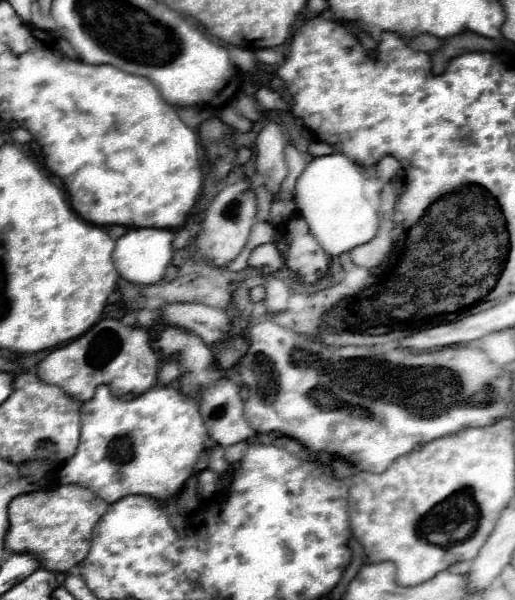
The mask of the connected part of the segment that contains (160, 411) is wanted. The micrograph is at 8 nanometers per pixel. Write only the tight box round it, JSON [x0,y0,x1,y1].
[59,385,207,503]

